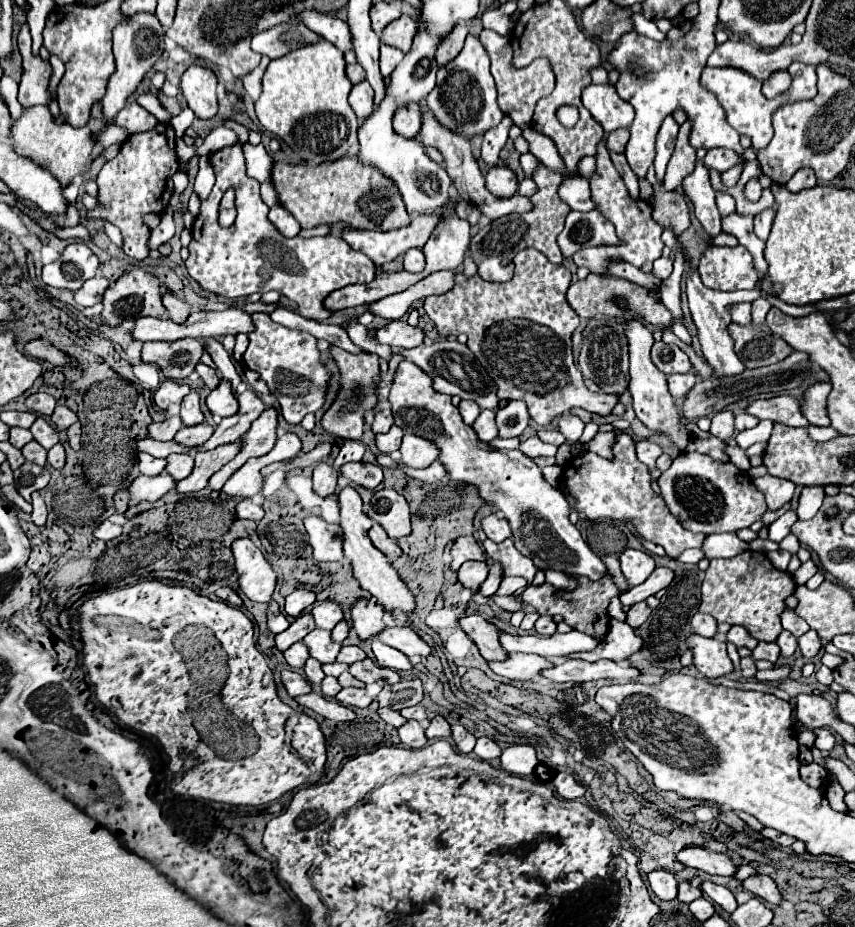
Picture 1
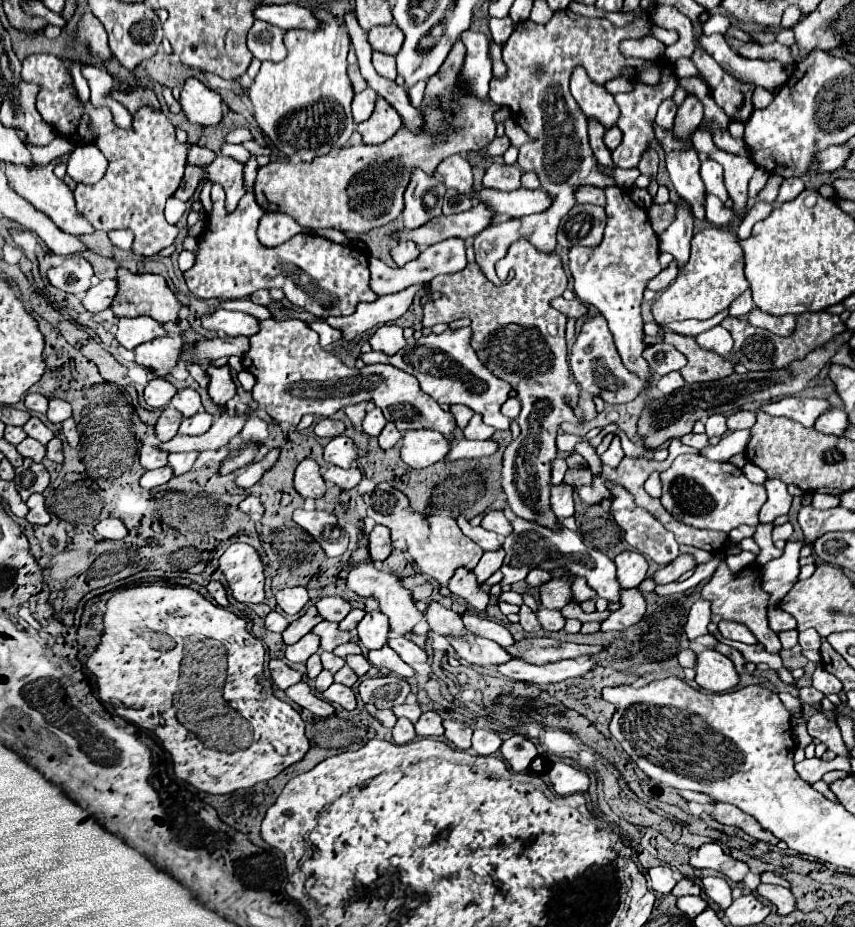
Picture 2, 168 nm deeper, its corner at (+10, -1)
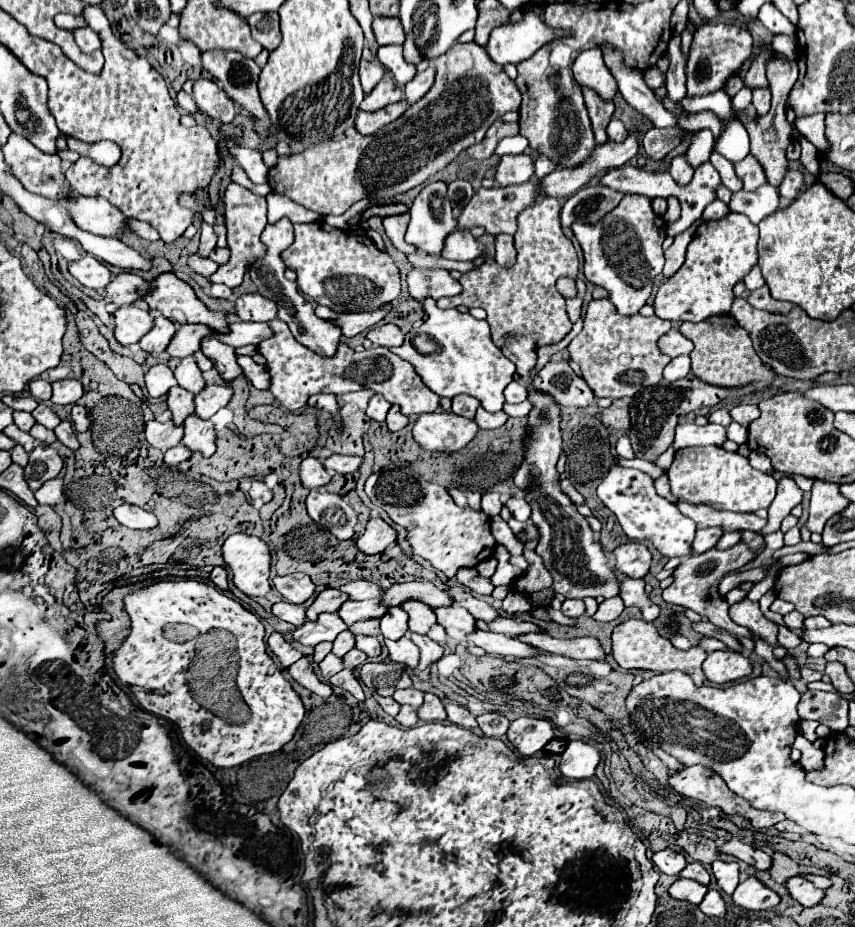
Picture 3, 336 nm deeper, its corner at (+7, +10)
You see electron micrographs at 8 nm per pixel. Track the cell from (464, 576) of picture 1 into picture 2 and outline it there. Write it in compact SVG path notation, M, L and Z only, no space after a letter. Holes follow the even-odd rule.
M458 569L454 573L454 577L450 579L448 583L448 589L450 593L454 593L456 597L462 597L464 601L468 601L474 609L478 611L484 611L488 607L488 599L490 599L490 589L488 585L480 585L476 581L476 575L474 571L468 571L468 569Z

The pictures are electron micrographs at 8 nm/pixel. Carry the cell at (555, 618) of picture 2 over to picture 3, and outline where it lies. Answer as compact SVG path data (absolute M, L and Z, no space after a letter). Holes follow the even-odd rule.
M565 600L561 604L561 612L565 616L569 616L569 618L577 618L577 616L581 616L585 612L585 604L581 600Z

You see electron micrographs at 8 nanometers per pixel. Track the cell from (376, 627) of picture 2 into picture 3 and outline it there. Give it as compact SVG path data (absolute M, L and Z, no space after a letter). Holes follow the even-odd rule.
M391 606L387 614L379 618L379 630L383 638L399 640L407 632L407 614L399 606Z

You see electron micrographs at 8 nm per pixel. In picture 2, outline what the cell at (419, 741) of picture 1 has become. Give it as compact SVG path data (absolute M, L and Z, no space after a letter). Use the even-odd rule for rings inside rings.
M398 719L396 725L394 725L394 729L392 729L392 735L394 735L394 743L398 743L398 745L410 743L416 737L414 725L408 719Z

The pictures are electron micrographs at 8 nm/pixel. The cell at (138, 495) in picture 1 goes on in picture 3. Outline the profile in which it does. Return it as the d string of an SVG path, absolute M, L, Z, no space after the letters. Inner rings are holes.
M177 444L175 448L171 448L171 450L165 452L165 456L163 456L163 464L165 464L165 466L177 466L179 462L187 460L189 456L191 456L191 452L189 452L183 444Z

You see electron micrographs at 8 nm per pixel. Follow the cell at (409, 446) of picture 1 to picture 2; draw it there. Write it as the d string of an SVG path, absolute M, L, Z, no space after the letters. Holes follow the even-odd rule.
M418 429L404 433L400 453L406 465L410 465L412 469L422 469L442 461L448 455L450 447L452 443L442 433Z

